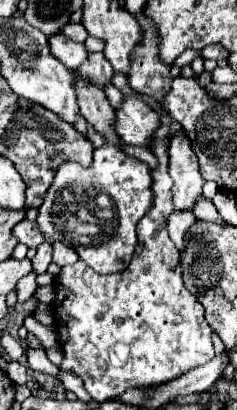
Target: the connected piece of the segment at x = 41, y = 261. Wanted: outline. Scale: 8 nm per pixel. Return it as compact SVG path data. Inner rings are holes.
M40 244L38 246L38 252L36 252L36 256L32 258L32 266L34 266L34 272L36 274L42 274L42 272L46 272L46 268L48 268L48 264L52 262L52 244Z

